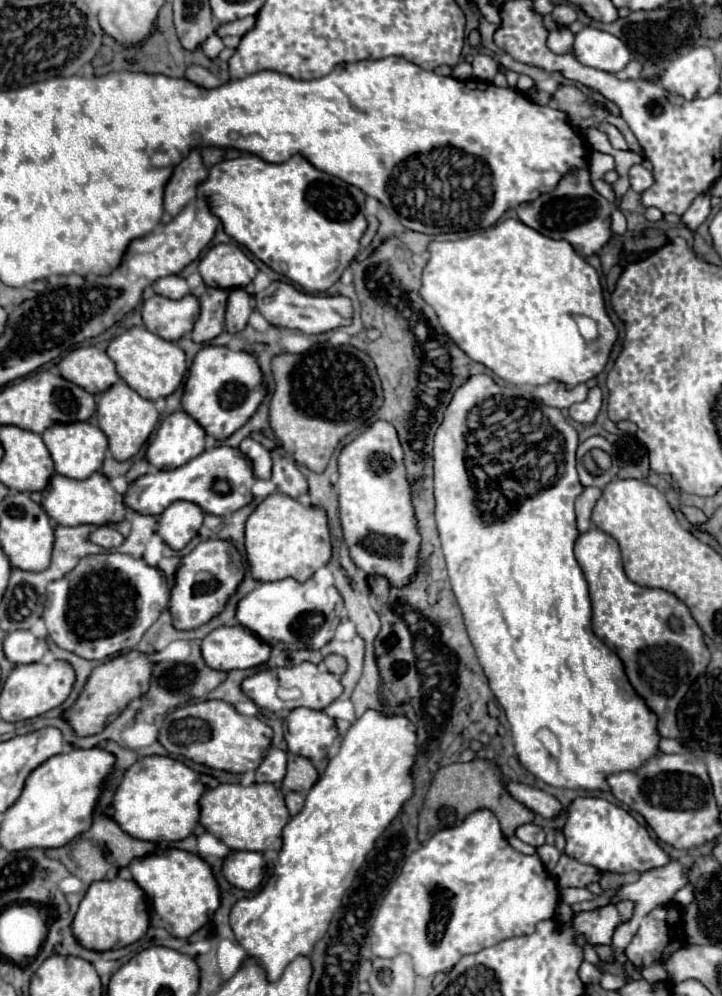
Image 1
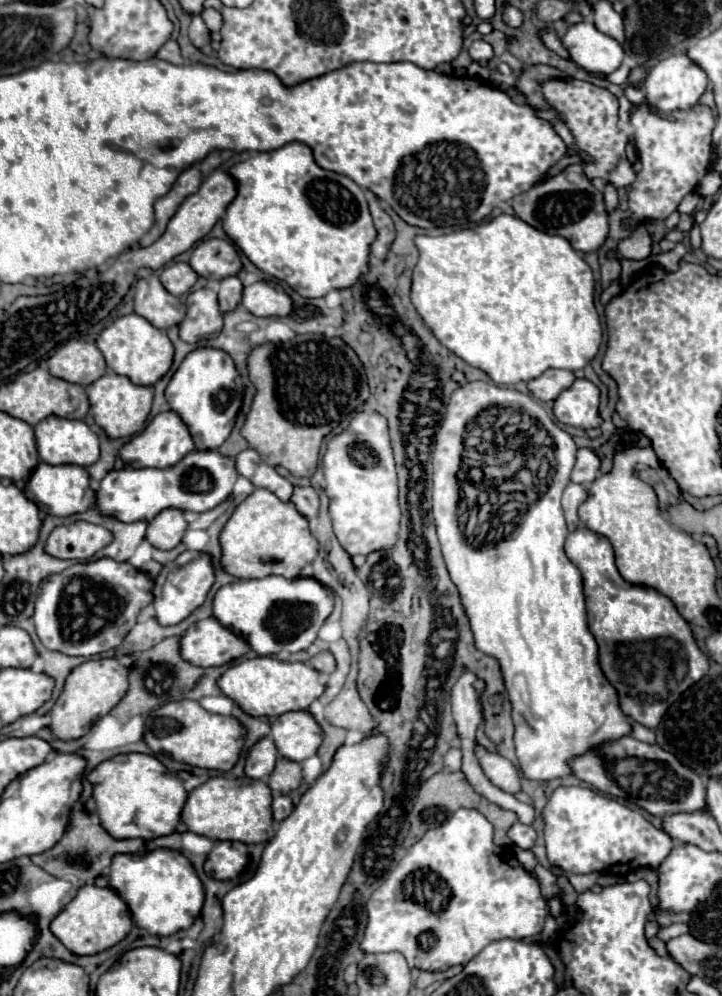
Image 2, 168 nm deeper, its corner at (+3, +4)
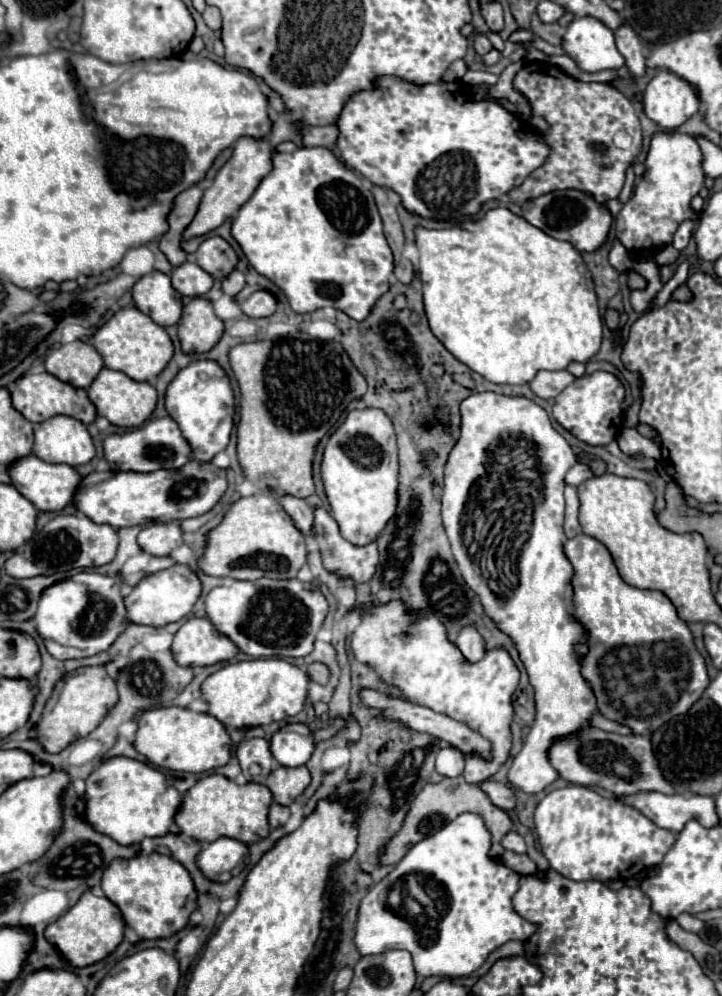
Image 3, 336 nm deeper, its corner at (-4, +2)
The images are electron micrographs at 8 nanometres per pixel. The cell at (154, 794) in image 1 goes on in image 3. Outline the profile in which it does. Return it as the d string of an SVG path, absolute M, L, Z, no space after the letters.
M127 757L105 759L85 783L87 821L91 821L99 833L115 837L119 845L133 845L141 843L145 837L167 835L183 801L181 793L173 785L171 775L153 769L143 761Z

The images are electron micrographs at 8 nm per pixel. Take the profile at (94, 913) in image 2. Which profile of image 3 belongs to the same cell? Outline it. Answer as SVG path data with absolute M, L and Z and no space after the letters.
M85 891L81 899L63 917L59 917L45 929L45 937L61 951L61 955L73 967L87 967L113 953L123 941L125 929L127 925L121 919L119 909L107 897L97 897L91 891Z

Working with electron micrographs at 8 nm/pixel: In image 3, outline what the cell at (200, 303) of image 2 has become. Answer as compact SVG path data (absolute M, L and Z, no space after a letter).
M195 297L183 307L183 317L179 321L183 353L207 353L217 345L223 331L225 325L215 315L213 303L207 297Z

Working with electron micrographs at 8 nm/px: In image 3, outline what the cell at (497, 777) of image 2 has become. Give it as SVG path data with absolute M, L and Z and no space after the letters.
M369 689L361 691L361 699L363 699L365 705L383 709L387 717L399 719L399 721L407 723L407 725L409 725L411 729L415 729L415 731L429 733L429 735L435 735L437 739L447 741L451 747L459 749L461 753L475 753L475 755L479 755L481 759L491 761L491 743L489 743L485 737L481 737L477 731L473 731L469 725L461 723L461 721L455 721L455 719L451 719L451 717L447 717L447 715L443 715L443 713L435 713L435 711L431 711L431 709L427 709L427 707L413 705L413 703L409 703L409 701L403 701L403 699L383 697L383 693L375 693L375 691L369 691Z

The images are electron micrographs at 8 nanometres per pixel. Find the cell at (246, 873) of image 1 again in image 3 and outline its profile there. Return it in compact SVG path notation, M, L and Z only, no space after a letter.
M219 837L217 841L203 845L197 855L197 867L207 879L225 883L239 875L239 865L247 853L249 849L245 843L231 837Z

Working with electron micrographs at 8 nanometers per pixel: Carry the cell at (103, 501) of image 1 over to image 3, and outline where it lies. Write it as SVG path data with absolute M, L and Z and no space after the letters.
M35 455L23 457L13 463L9 469L9 475L13 479L13 485L21 495L25 495L39 511L63 511L67 505L75 501L75 491L81 483L81 475L77 473L75 467L71 465L55 465L55 463L45 463Z

